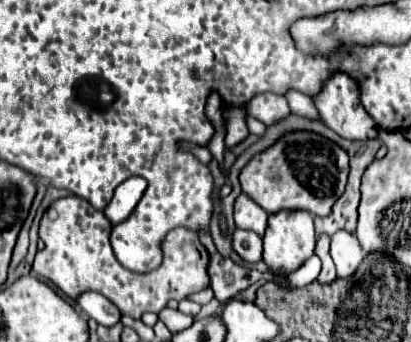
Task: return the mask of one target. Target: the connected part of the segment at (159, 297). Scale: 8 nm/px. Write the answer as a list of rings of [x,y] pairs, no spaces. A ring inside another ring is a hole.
[[[67,196],[55,200],[41,218],[39,236],[45,242],[45,248],[37,252],[33,270],[41,278],[53,282],[73,301],[76,301],[83,292],[91,292],[91,290],[101,292],[113,304],[117,304],[125,316],[133,316],[137,320],[145,312],[159,314],[159,310],[163,310],[169,300],[181,302],[209,284],[207,260],[205,260],[207,254],[201,246],[197,246],[199,238],[191,230],[185,228],[171,230],[161,242],[161,252],[163,252],[161,266],[147,274],[131,272],[117,262],[109,244],[109,230],[111,230],[109,220],[105,220],[103,214],[95,210],[87,200],[79,196]]]

